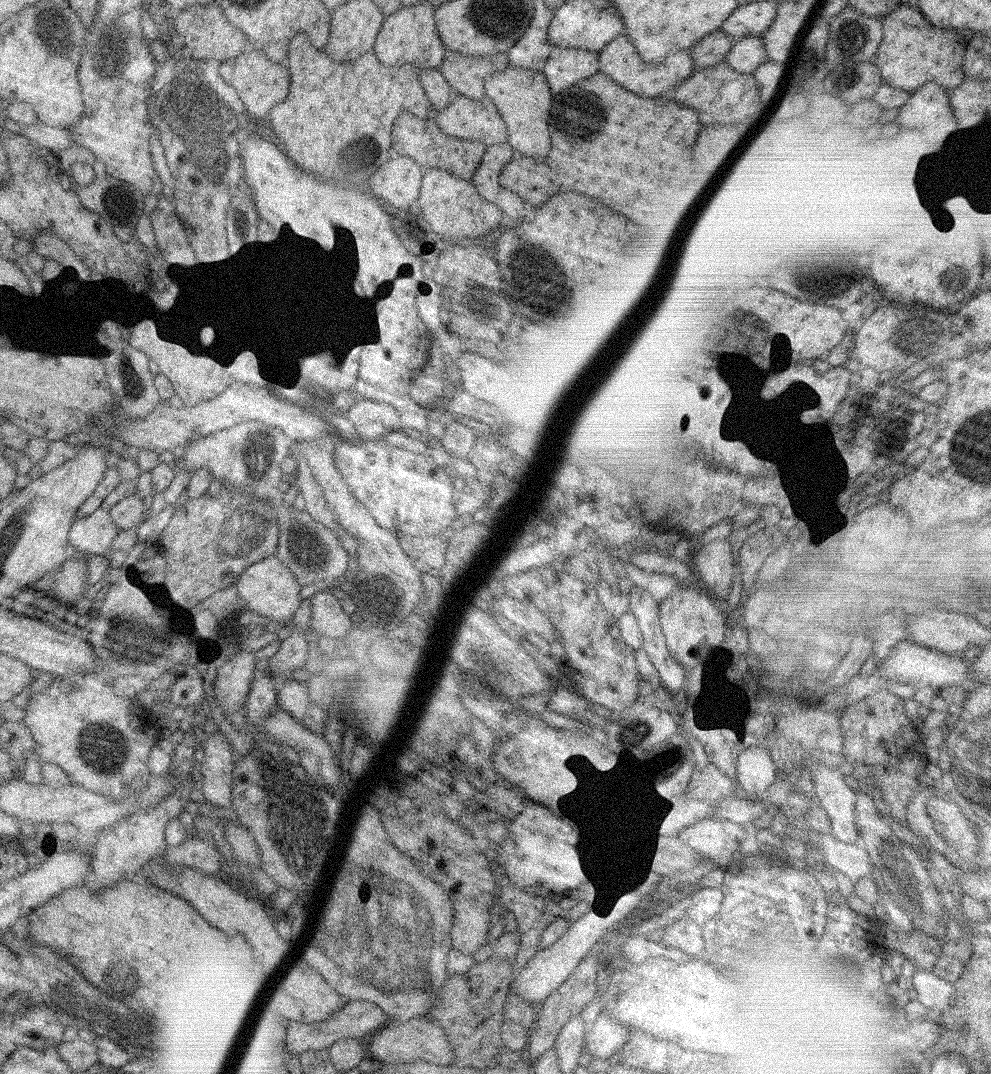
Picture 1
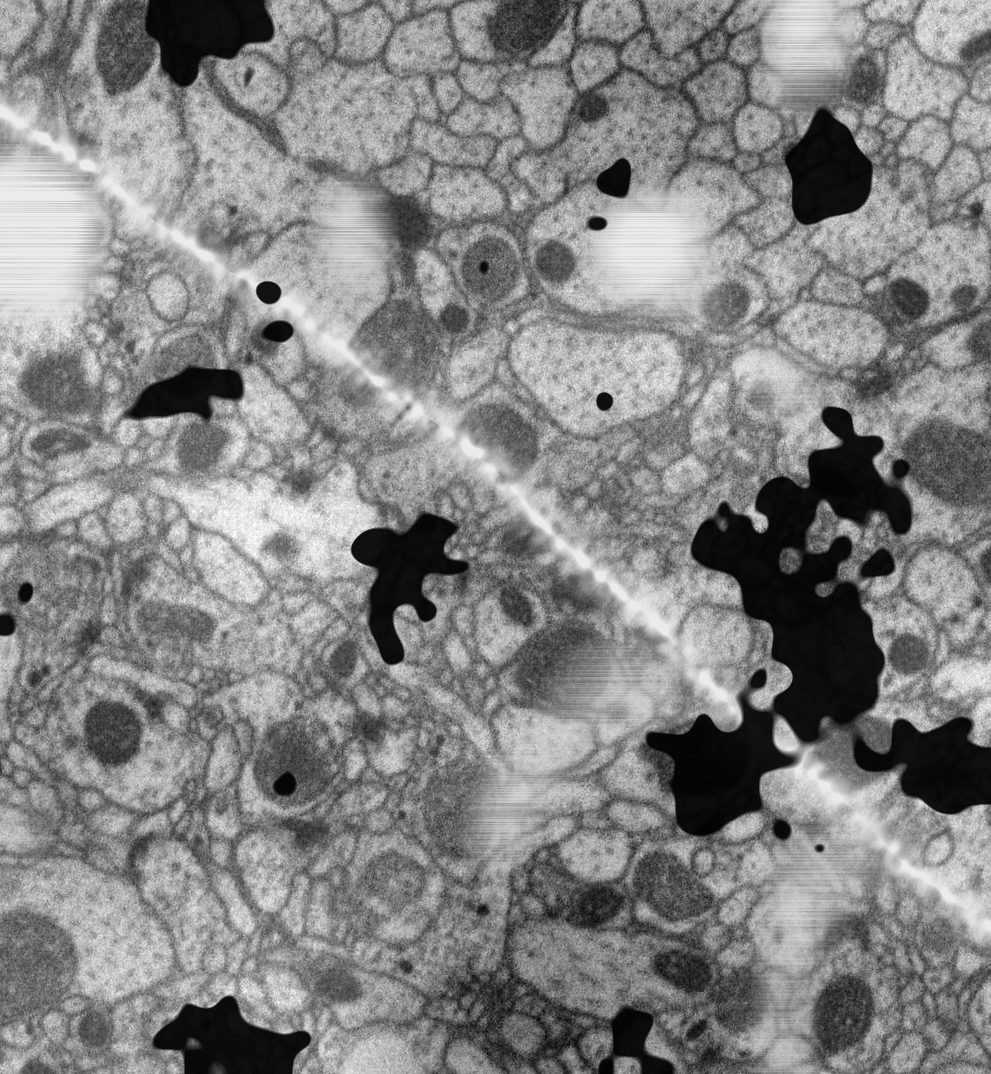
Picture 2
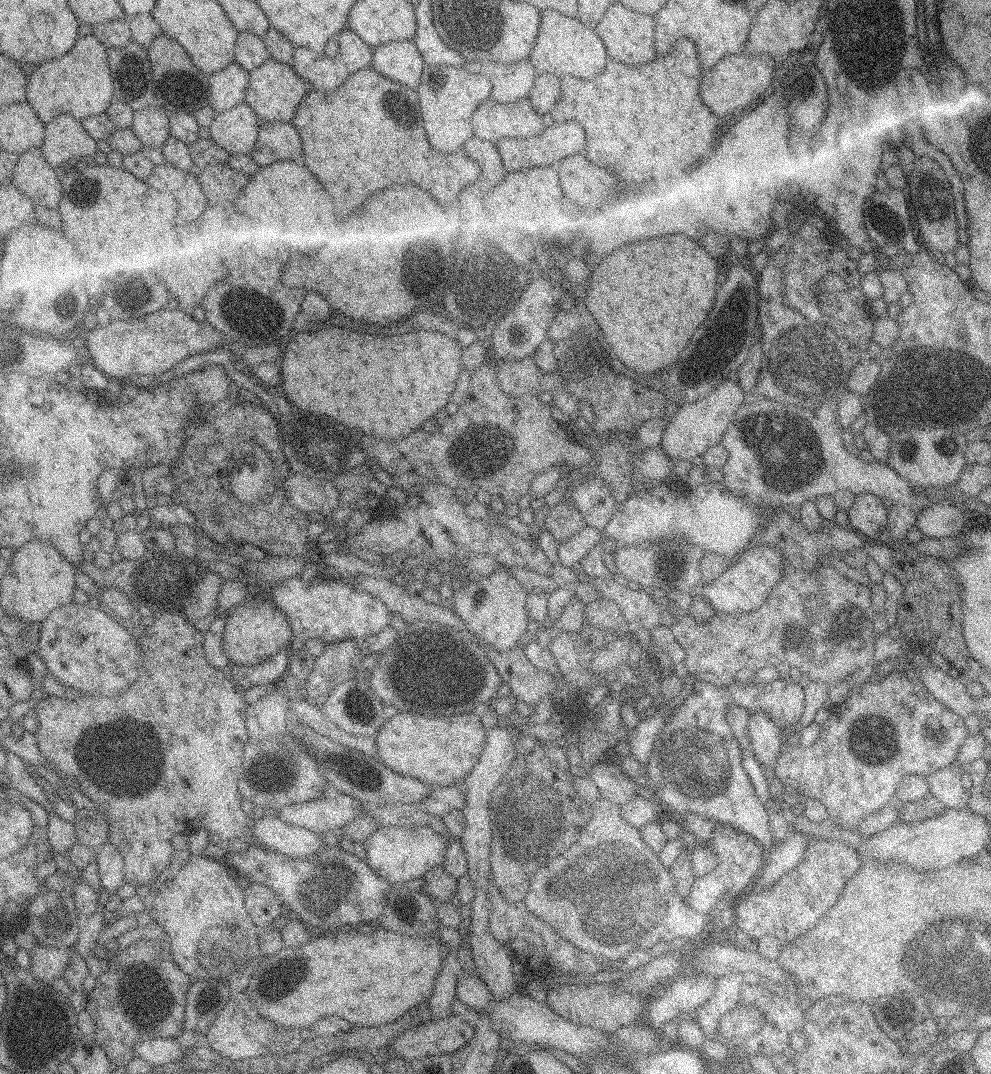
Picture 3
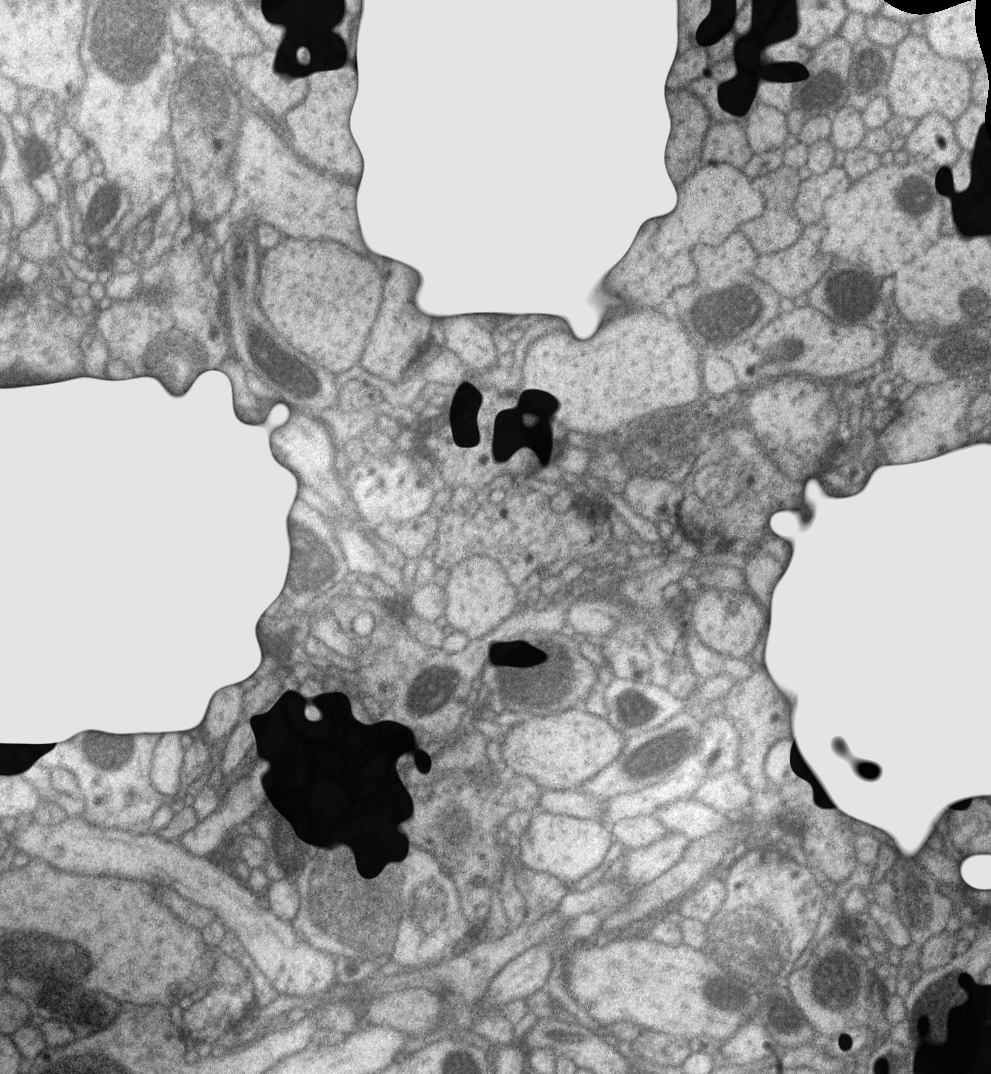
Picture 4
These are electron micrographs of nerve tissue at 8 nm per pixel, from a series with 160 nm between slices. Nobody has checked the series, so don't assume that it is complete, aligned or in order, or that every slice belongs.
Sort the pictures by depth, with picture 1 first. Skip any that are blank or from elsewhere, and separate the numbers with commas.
1, 4, 3, 2

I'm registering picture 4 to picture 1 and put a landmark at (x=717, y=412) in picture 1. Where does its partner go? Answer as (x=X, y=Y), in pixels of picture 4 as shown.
(x=755, y=429)

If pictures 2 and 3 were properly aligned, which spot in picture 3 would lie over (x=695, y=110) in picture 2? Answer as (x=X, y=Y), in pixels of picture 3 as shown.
(x=299, y=113)

